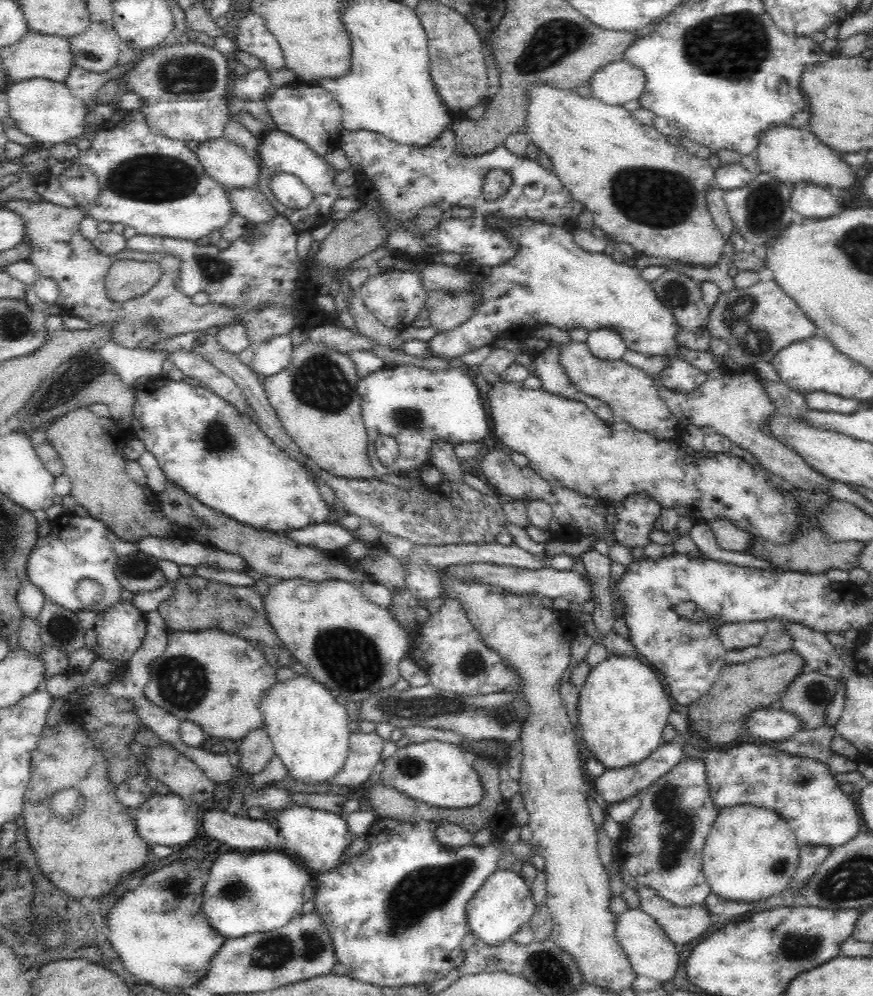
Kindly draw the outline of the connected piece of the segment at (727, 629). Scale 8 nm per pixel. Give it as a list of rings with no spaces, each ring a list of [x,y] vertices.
[[[762,622],[722,624],[718,634],[726,650],[743,649],[756,646],[770,627]]]

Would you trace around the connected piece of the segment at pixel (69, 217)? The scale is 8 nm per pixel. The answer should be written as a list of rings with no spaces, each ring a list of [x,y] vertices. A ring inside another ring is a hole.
[[[79,165],[72,166],[68,170],[63,170],[60,182],[62,188],[75,198],[76,206],[64,207],[44,200],[32,202],[26,199],[6,201],[3,206],[13,210],[24,219],[25,240],[33,248],[28,260],[36,266],[40,277],[48,277],[58,283],[59,295],[56,304],[62,308],[63,313],[78,316],[78,318],[84,319],[89,325],[107,324],[111,328],[111,334],[114,335],[116,344],[132,349],[148,349],[153,342],[166,338],[173,338],[174,336],[192,331],[206,330],[211,326],[226,326],[226,324],[233,325],[237,323],[236,312],[231,306],[219,305],[218,303],[208,303],[198,306],[191,301],[191,297],[176,288],[174,280],[176,280],[176,274],[180,270],[180,261],[174,255],[164,255],[164,253],[144,254],[125,248],[114,256],[108,256],[100,252],[93,245],[92,241],[88,241],[82,237],[78,230],[83,217],[82,212],[88,212],[90,208],[99,203],[99,194],[101,191],[98,177],[91,168],[88,168],[86,165]],[[120,259],[136,260],[138,262],[158,262],[163,270],[162,276],[156,283],[156,286],[153,286],[141,297],[125,300],[124,302],[112,301],[106,295],[105,278],[113,261]]]

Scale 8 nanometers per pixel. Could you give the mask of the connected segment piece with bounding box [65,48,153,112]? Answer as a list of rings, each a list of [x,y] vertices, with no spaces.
[[[152,49],[136,52],[137,59],[130,65],[116,65],[106,72],[90,72],[78,65],[74,65],[68,73],[65,83],[70,89],[72,96],[82,99],[87,112],[94,111],[98,106],[97,90],[106,84],[108,80],[116,79],[120,75],[125,75],[138,61],[142,60],[148,51]]]

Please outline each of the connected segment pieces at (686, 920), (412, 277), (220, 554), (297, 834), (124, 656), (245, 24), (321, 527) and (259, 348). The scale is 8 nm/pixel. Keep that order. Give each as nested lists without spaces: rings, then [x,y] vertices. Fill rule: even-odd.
[[[638,885],[639,909],[652,916],[676,944],[702,936],[714,919],[703,905],[679,907],[660,897],[652,888]]]
[[[416,270],[383,273],[371,273],[360,286],[359,293],[365,307],[388,328],[402,330],[412,326],[416,316],[422,308],[426,307],[428,290],[423,285],[420,275]]]
[[[146,536],[142,540],[136,540],[136,549],[155,559],[170,560],[178,565],[198,566],[205,564],[216,568],[228,568],[228,570],[242,570],[246,568],[246,561],[238,554],[230,554],[212,546],[204,547],[196,541],[185,543],[156,536]]]
[[[290,804],[282,810],[269,813],[268,817],[285,840],[286,854],[306,864],[306,868],[324,873],[344,861],[345,849],[354,840],[347,830],[346,818],[326,810]]]
[[[122,601],[97,613],[95,626],[100,658],[129,662],[144,640],[147,620],[131,602]]]
[[[247,11],[239,23],[236,49],[260,59],[266,69],[282,68],[282,49],[274,34],[268,31],[262,16]]]
[[[328,520],[298,530],[284,530],[280,535],[294,539],[299,545],[316,547],[325,551],[341,551],[354,540],[352,531],[345,530],[337,522]]]
[[[294,334],[279,335],[254,346],[252,370],[265,377],[273,376],[290,365],[295,345]]]

